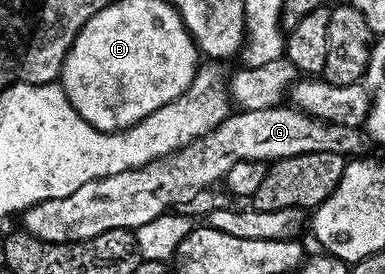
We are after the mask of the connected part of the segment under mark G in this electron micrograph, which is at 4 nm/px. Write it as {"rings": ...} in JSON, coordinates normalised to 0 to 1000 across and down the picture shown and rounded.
{"rings":[[[761,387],[618,401],[540,489],[509,504],[496,526],[475,526],[416,584],[218,664],[218,679],[208,679],[197,708],[177,708],[177,723],[135,723],[83,748],[55,777],[55,828],[114,883],[148,891],[249,869],[249,854],[281,839],[351,839],[439,777],[455,755],[452,730],[468,726],[481,701],[535,686],[564,657],[569,668],[626,584],[709,591],[813,555],[870,555],[901,577],[927,577],[953,551],[951,526],[956,511],[940,467],[857,453],[803,423],[797,409],[777,409]]]}

